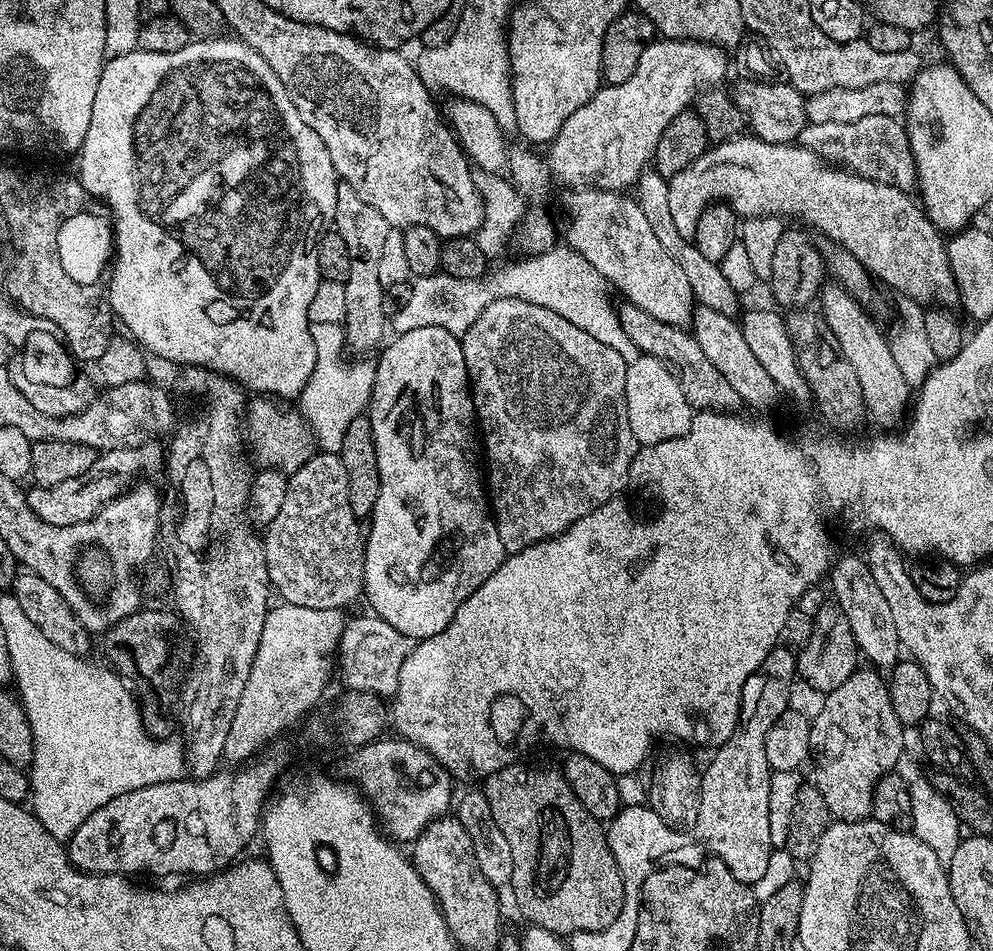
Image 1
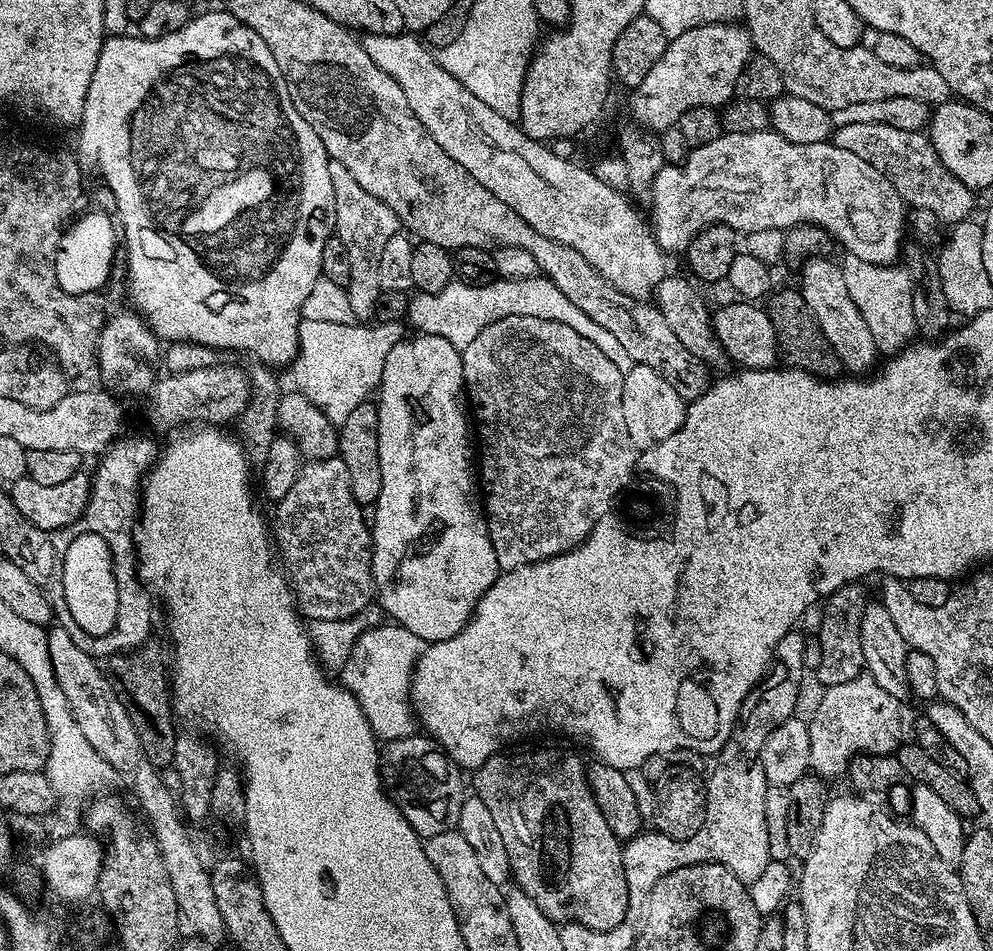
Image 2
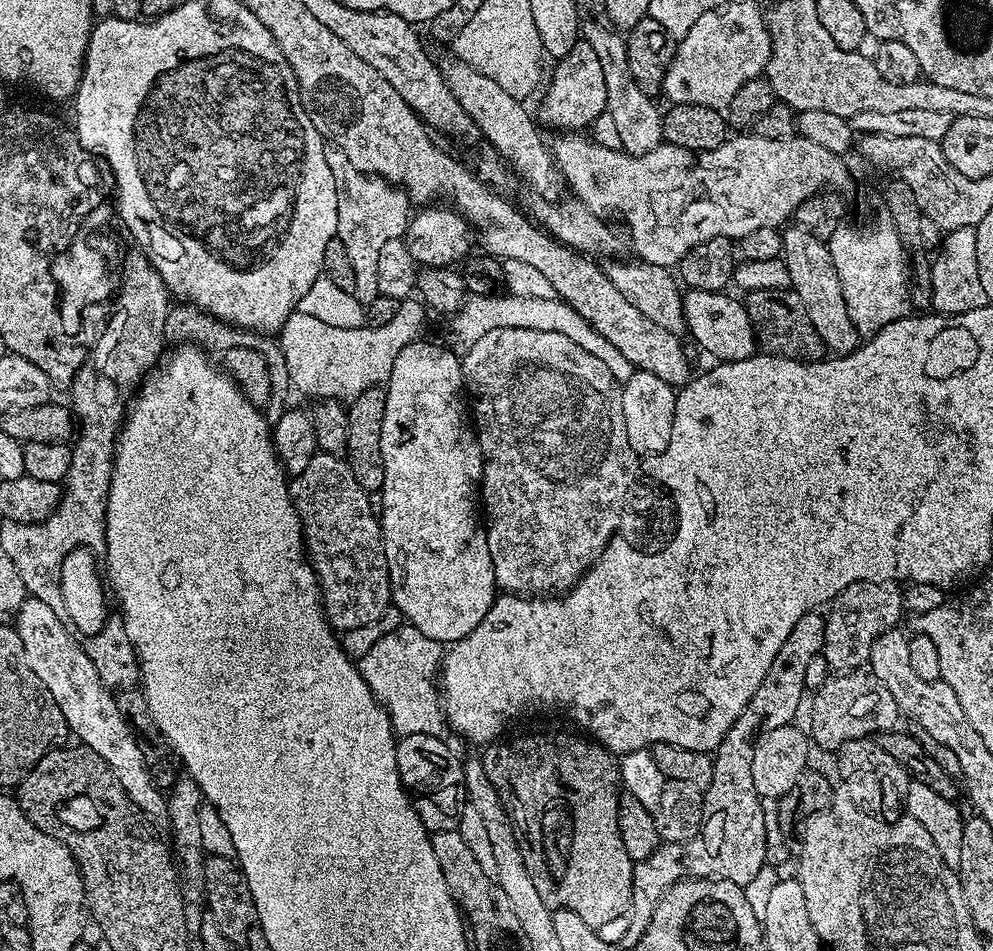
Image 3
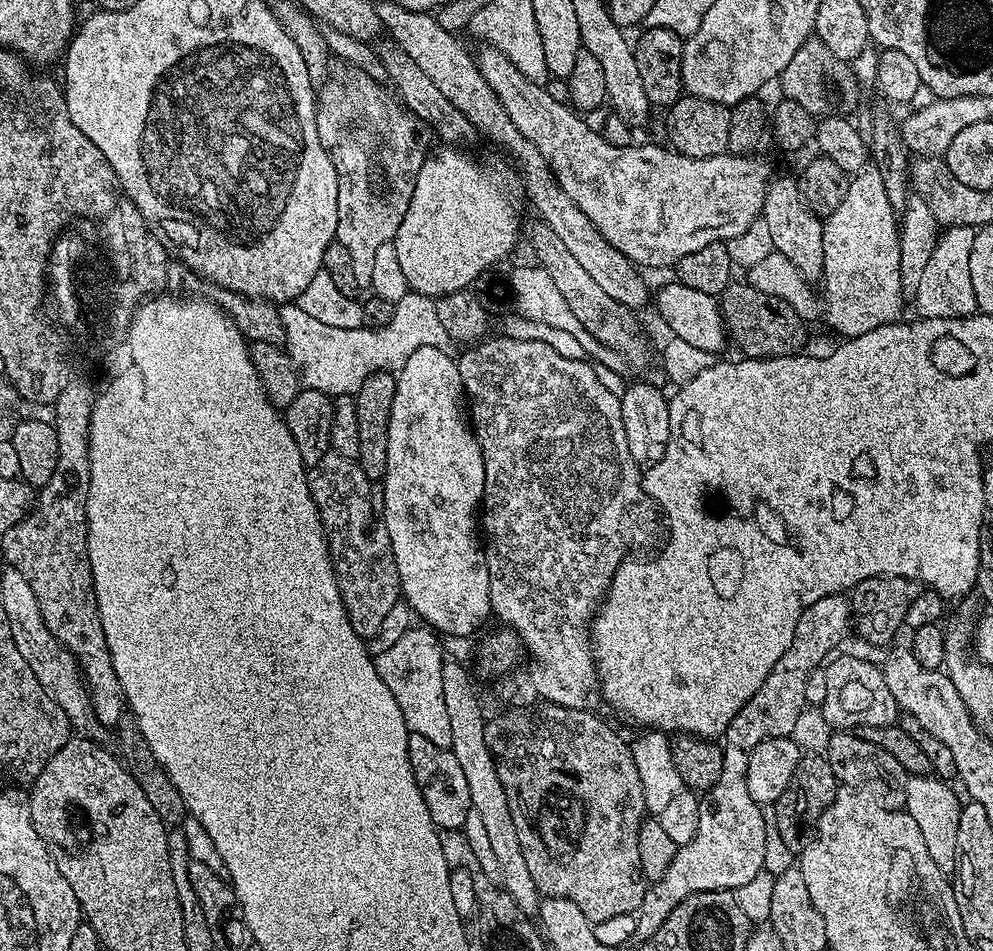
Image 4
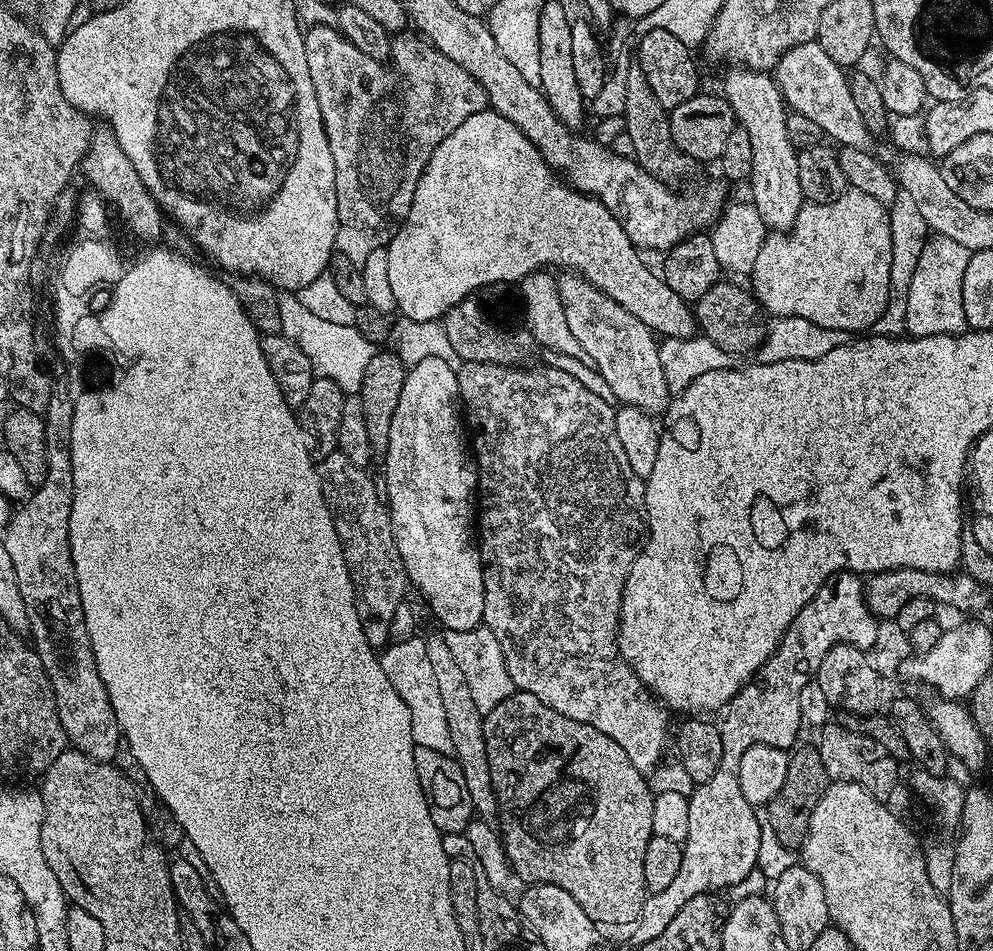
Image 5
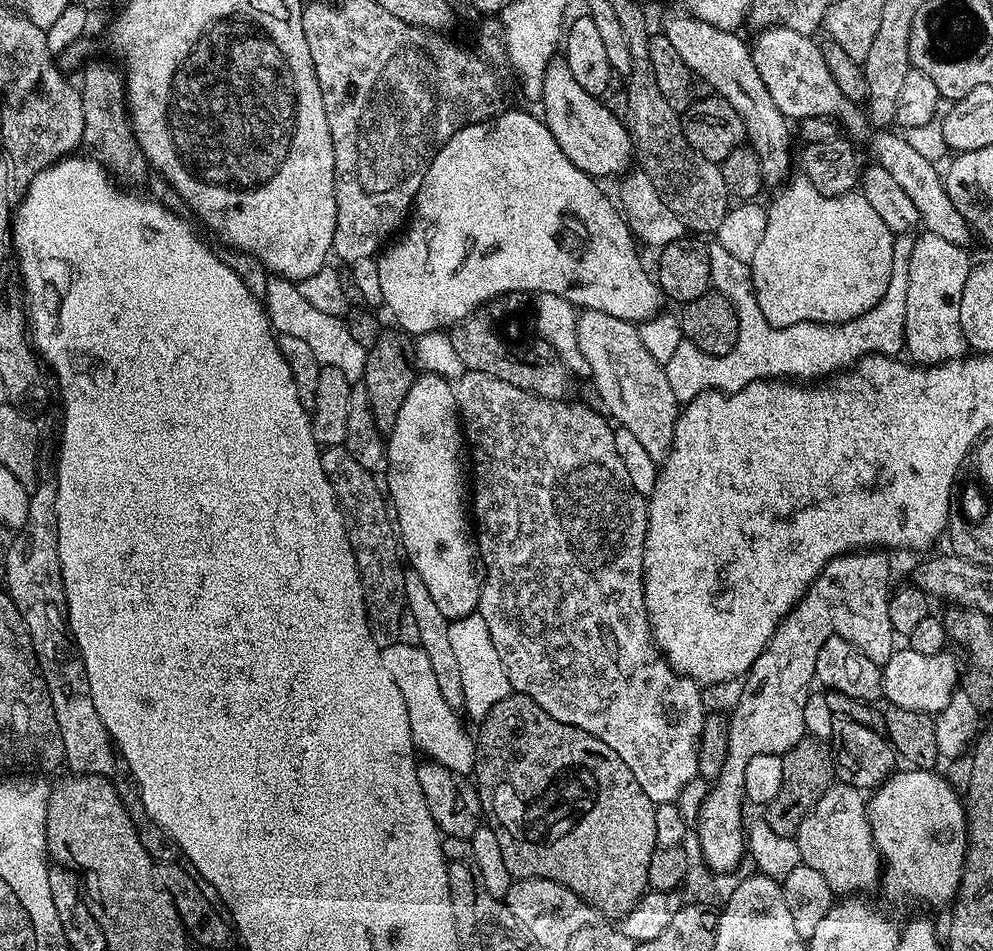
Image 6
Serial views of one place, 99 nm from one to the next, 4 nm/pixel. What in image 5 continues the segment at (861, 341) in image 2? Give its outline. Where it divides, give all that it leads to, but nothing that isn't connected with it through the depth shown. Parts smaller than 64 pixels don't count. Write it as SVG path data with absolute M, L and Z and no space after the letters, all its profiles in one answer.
M729 67L724 76L722 95L730 102L736 115L736 123L750 134L750 146L754 154L754 166L750 177L752 196L750 203L762 214L762 222L773 233L787 233L806 201L802 194L802 182L798 182L798 151L786 130L788 112L775 79L767 72L755 72L753 68Z

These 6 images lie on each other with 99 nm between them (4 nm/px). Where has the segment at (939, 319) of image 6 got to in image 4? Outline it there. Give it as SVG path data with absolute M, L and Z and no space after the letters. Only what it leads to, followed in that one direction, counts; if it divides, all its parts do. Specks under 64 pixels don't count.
M948 226L937 235L934 254L930 254L930 263L926 265L922 278L918 281L914 293L917 317L962 318L977 311L974 298L974 282L970 282L970 249L974 246L977 229L966 226Z

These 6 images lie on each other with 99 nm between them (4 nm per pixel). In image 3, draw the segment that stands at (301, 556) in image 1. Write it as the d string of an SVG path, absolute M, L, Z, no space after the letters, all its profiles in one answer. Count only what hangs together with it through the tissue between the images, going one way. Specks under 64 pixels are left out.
M317 451L314 458L310 458L306 470L302 470L302 474L291 477L288 485L292 501L296 507L296 513L300 519L300 525L304 531L304 550L308 557L308 562L316 572L316 582L320 585L320 594L324 606L324 614L328 618L329 624L333 629L339 630L341 633L346 633L360 626L370 626L371 623L378 622L383 618L383 612L392 604L392 583L388 577L388 567L386 566L386 550L384 549L384 531L380 528L377 509L370 501L369 493L364 491L362 486L358 486L358 478L354 478L354 474L350 470L347 459L339 456L331 456L322 451Z

